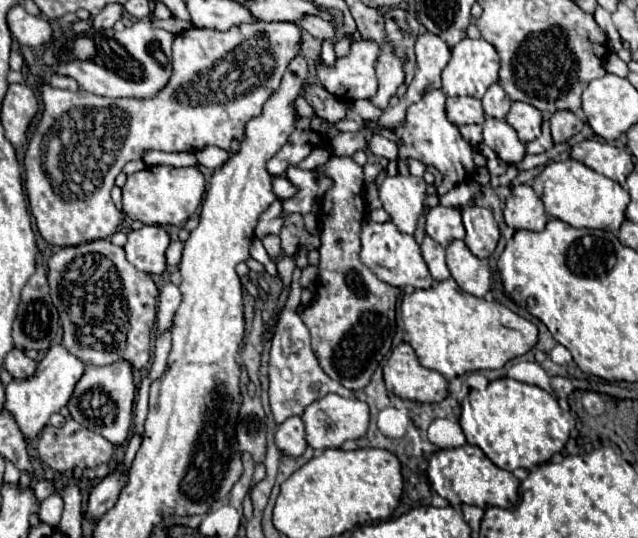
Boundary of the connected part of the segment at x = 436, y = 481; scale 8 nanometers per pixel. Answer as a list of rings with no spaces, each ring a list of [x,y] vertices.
[[[462,445],[456,449],[442,449],[436,451],[428,465],[428,483],[432,489],[454,489],[462,503],[476,505],[476,507],[502,507],[514,509],[518,505],[518,479],[506,471],[498,469],[482,449],[474,445]]]

